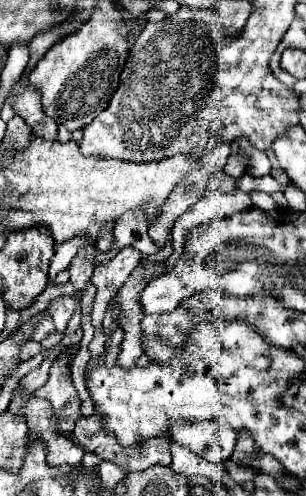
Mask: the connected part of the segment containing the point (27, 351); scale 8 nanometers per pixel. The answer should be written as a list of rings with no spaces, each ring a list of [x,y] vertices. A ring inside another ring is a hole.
[[[26,341],[20,345],[20,361],[28,361],[30,357],[38,355],[42,351],[40,343],[34,343],[34,341]]]

